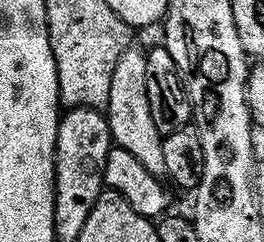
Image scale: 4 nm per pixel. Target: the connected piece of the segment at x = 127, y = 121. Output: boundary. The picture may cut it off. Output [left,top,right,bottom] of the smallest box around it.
[106,46,165,176]

